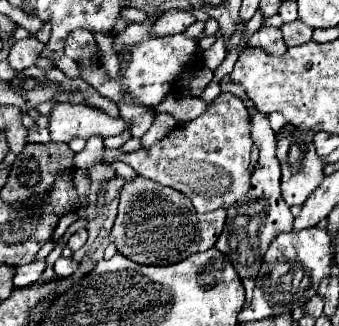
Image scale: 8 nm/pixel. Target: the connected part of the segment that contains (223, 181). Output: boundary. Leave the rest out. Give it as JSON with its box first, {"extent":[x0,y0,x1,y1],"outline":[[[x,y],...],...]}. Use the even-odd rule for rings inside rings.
{"extent":[104,93,252,213],"outline":[[[220,93],[200,117],[184,125],[176,125],[164,139],[160,139],[152,147],[142,147],[134,153],[106,149],[104,163],[124,161],[138,175],[188,195],[196,211],[210,213],[216,209],[228,209],[250,189],[250,151],[252,139],[246,105],[232,93]]]}

